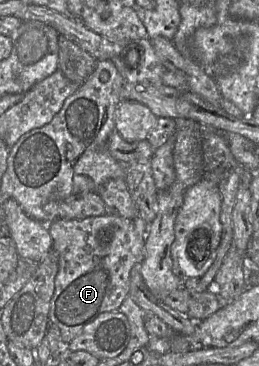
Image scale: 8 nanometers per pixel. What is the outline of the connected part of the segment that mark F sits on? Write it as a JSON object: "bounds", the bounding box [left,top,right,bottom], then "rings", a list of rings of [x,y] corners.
{"bounds":[49,214,148,344],"rings":[[[114,214],[87,217],[84,219],[58,219],[50,222],[49,233],[53,250],[58,258],[54,294],[50,302],[49,321],[56,326],[63,342],[69,344],[88,323],[98,315],[119,311],[130,292],[130,272],[135,264],[144,260],[145,238],[148,223],[141,217],[123,218]]]}

